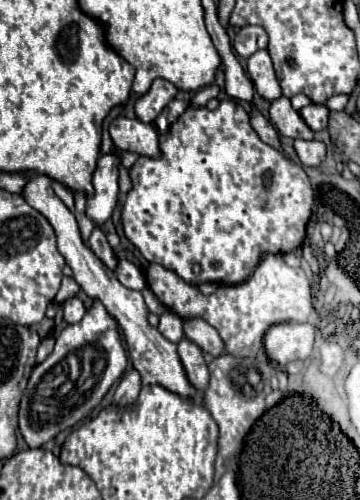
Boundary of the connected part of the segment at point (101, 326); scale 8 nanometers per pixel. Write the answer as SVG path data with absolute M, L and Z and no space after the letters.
M101 302L77 324L67 324L59 334L53 352L33 368L19 404L19 432L29 448L41 448L59 432L75 426L103 400L109 388L123 376L127 354L123 350L117 322Z

